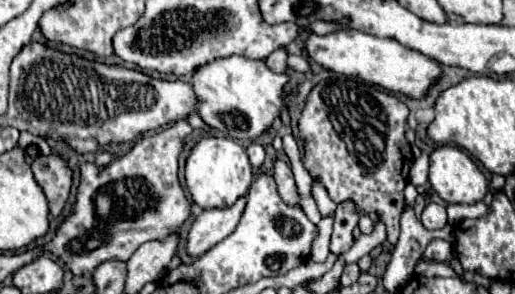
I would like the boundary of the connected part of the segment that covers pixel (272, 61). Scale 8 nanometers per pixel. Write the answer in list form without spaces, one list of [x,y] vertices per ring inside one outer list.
[[[276,49],[274,53],[270,53],[270,55],[264,59],[264,63],[266,63],[266,67],[268,67],[270,71],[274,71],[274,73],[284,73],[284,71],[286,71],[286,57],[288,57],[288,53],[286,53],[284,49]]]

